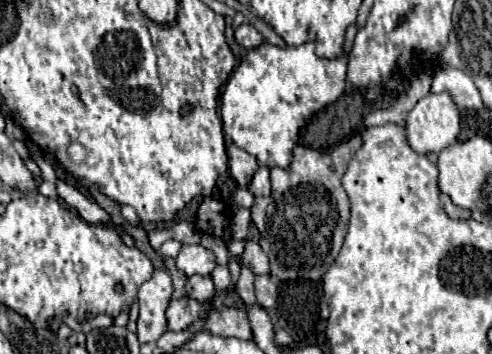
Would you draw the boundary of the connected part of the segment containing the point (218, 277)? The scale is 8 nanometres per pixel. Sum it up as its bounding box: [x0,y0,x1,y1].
[212,265,232,291]

